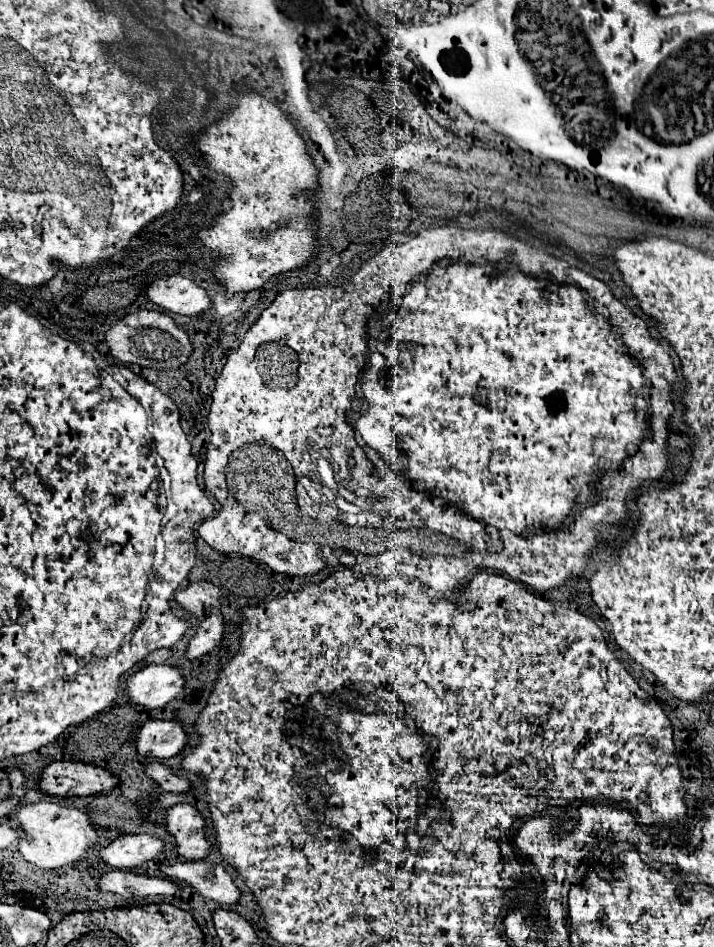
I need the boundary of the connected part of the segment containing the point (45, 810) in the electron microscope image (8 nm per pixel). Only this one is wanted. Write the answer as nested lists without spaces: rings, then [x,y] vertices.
[[[42,800],[36,804],[26,804],[16,812],[16,820],[24,832],[22,840],[18,842],[18,852],[26,862],[42,870],[62,868],[66,864],[78,862],[84,856],[84,850],[94,848],[94,844],[98,842],[98,834],[84,812],[56,802]]]

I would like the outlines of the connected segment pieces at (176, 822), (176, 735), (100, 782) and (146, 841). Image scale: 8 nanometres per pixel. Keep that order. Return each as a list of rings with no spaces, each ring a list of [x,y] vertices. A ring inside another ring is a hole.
[[[176,804],[168,810],[164,820],[166,830],[176,842],[176,852],[186,860],[200,860],[208,854],[208,840],[204,838],[204,818],[190,804]]]
[[[148,720],[136,734],[136,752],[148,758],[166,760],[176,756],[184,744],[186,734],[180,722],[164,722],[164,720]]]
[[[50,762],[40,776],[38,788],[46,796],[92,796],[108,792],[118,778],[104,768],[82,762]]]
[[[128,834],[110,842],[100,850],[100,860],[116,870],[138,868],[144,862],[156,858],[164,844],[148,834]]]

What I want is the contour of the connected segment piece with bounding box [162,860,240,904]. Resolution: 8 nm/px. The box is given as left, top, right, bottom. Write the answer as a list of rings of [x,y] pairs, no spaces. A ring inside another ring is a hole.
[[[180,862],[174,866],[162,866],[162,874],[178,884],[190,886],[196,894],[206,900],[220,904],[236,904],[240,890],[234,886],[232,876],[222,864],[208,862]]]

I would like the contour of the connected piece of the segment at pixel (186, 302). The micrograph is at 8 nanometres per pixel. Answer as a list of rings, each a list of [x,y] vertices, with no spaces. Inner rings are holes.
[[[180,274],[160,276],[152,280],[146,286],[144,296],[152,304],[182,316],[196,316],[210,308],[210,298],[206,290],[196,286],[192,280],[182,278]]]

